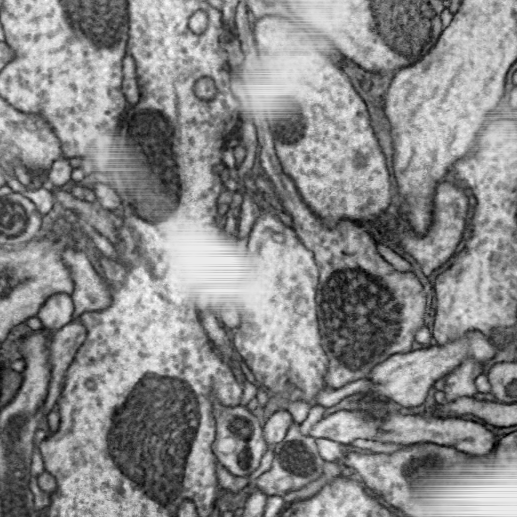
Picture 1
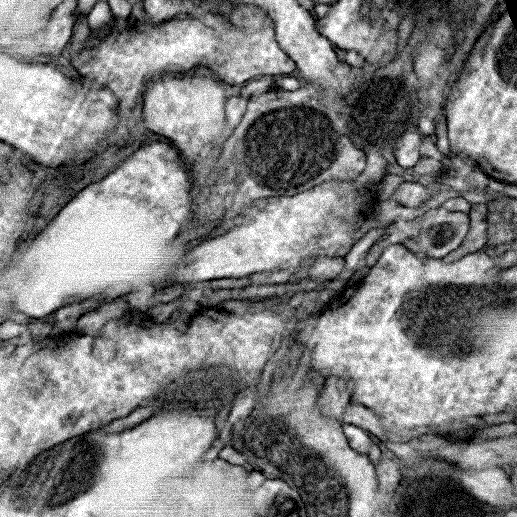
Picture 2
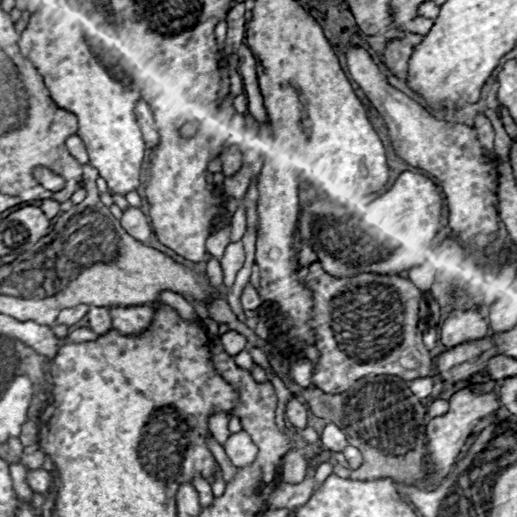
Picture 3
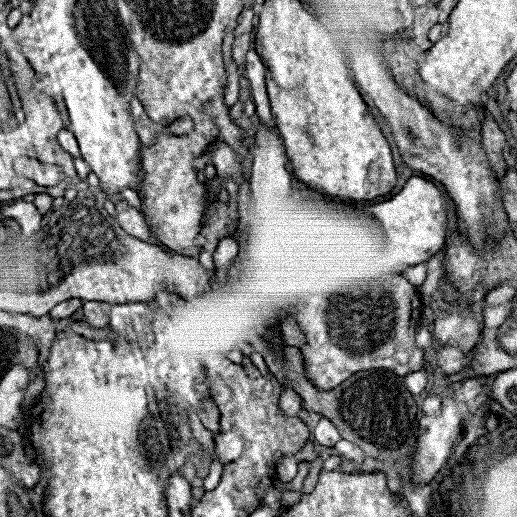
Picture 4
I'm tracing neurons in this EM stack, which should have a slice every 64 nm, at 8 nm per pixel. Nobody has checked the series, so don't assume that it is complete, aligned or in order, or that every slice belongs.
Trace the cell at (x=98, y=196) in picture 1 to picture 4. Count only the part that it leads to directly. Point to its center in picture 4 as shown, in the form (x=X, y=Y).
(x=132, y=221)

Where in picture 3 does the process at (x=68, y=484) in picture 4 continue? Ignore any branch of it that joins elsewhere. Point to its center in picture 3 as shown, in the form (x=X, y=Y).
(x=127, y=424)

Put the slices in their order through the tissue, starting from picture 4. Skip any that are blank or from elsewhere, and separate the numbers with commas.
4, 3, 2, 1

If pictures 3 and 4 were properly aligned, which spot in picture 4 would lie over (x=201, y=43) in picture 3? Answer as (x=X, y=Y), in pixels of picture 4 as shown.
(x=209, y=48)

